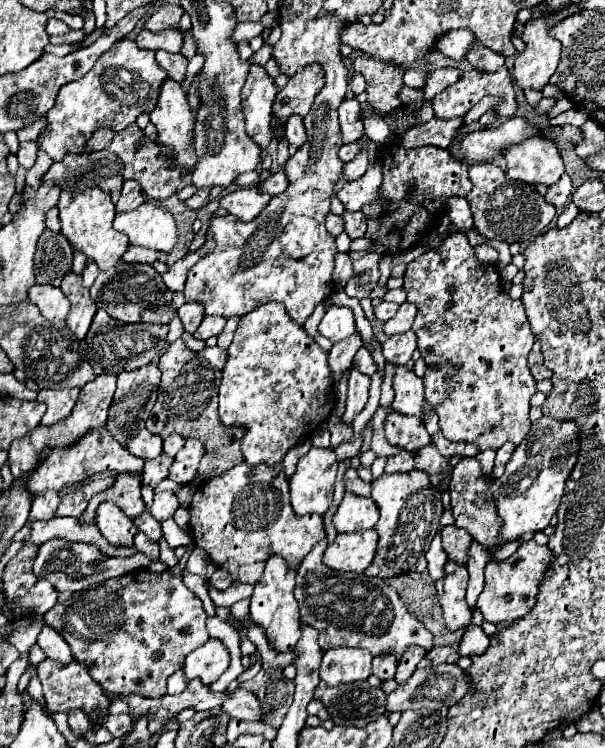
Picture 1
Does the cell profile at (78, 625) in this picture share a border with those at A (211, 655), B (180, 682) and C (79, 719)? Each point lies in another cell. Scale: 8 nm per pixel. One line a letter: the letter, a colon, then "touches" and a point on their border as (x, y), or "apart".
A: touches (194, 648)
B: touches (170, 676)
C: apart

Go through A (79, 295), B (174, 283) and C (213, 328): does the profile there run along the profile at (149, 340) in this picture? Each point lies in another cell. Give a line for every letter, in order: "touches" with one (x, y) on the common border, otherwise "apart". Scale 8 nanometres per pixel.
A: touches (91, 323)
B: apart
C: apart

